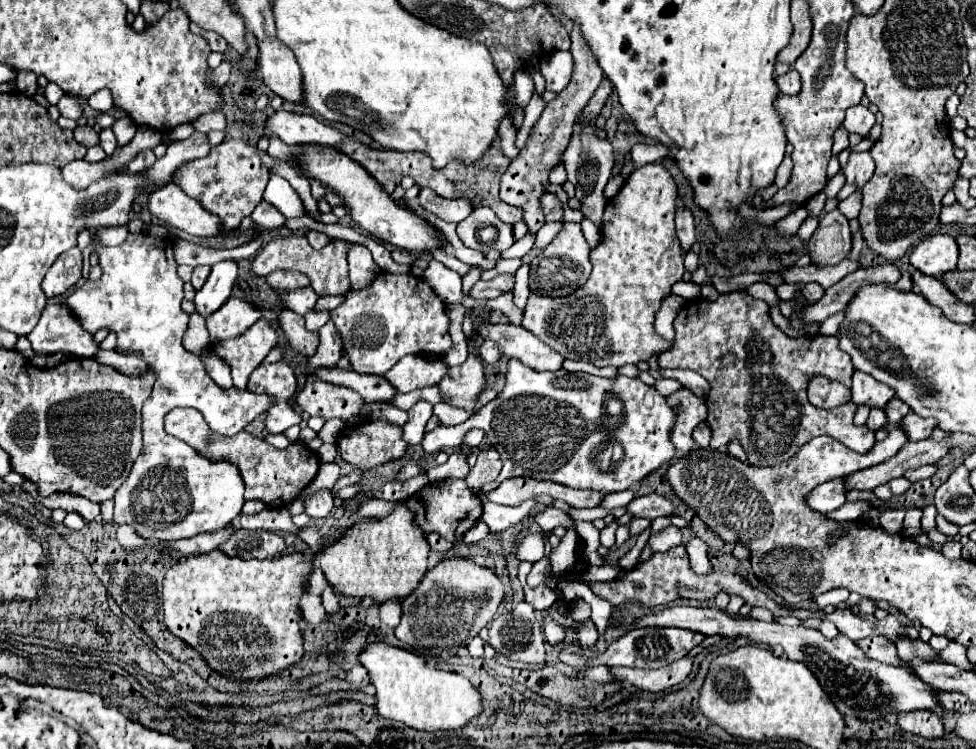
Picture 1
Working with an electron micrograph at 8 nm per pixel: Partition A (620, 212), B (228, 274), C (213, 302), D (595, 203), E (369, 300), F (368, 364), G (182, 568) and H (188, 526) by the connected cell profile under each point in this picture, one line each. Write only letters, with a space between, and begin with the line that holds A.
A
B C
D
E F
G
H

